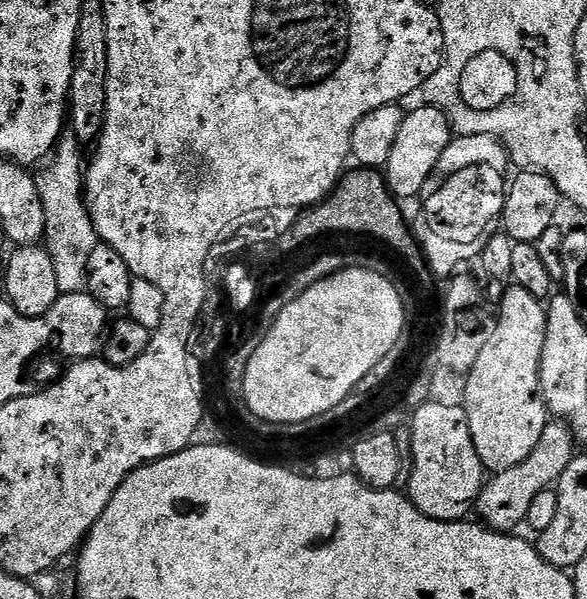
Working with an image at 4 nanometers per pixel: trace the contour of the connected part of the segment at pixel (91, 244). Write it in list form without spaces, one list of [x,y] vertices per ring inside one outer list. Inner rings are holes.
[[[66,125],[51,161],[44,167],[46,170],[36,175],[39,196],[46,209],[43,242],[53,257],[61,294],[80,294],[86,289],[87,268],[91,264],[91,255],[99,245],[97,229],[89,215],[89,205],[85,203],[87,158],[81,155],[82,146],[83,143],[75,136],[75,128]]]

